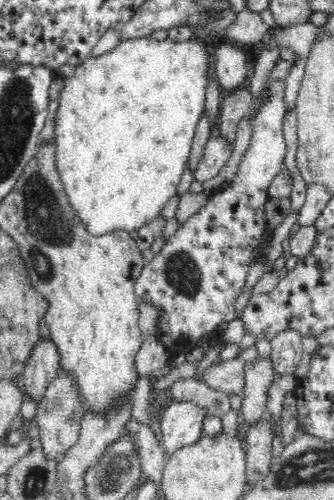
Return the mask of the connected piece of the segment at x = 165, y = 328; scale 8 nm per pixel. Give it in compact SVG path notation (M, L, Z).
M277 58L277 62L271 66L264 86L263 100L252 120L250 142L235 176L207 197L205 204L187 222L179 225L174 235L155 254L150 263L143 267L137 277L135 294L159 311L158 336L168 347L177 344L197 344L202 337L215 339L218 325L236 318L232 305L243 286L249 266L258 259L269 236L264 217L264 208L269 199L269 184L285 169L286 140L282 129L286 111L285 82L293 66L294 64L283 58Z

